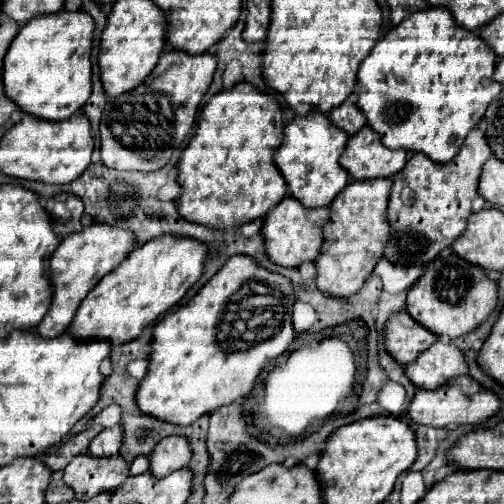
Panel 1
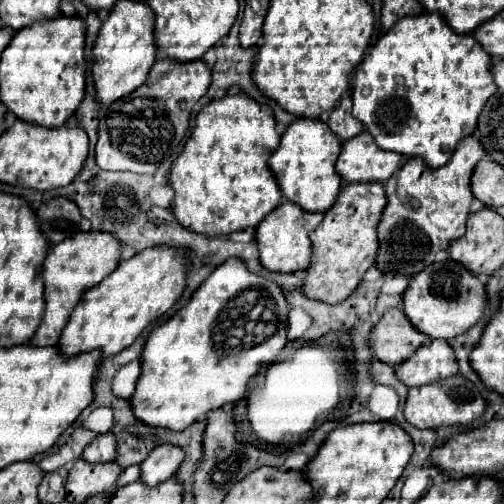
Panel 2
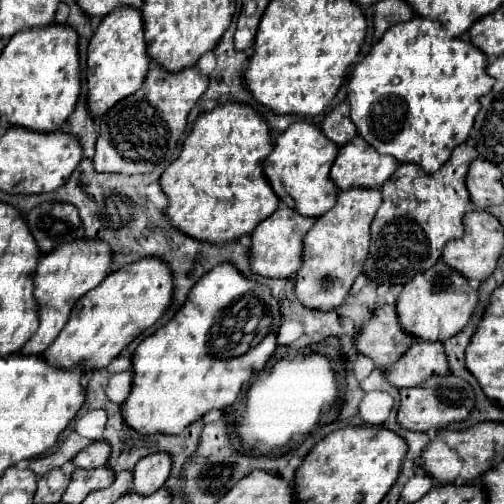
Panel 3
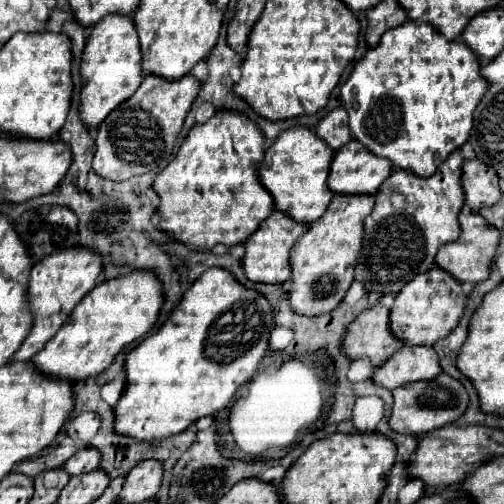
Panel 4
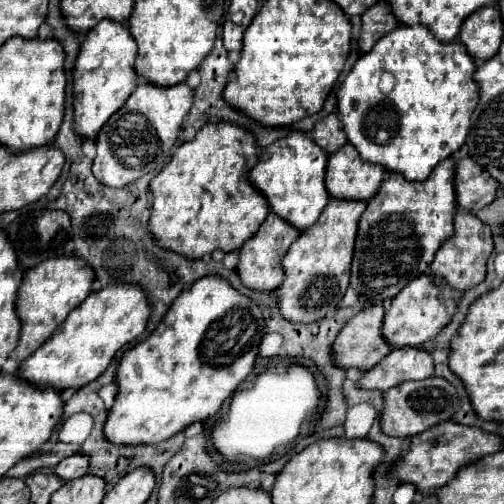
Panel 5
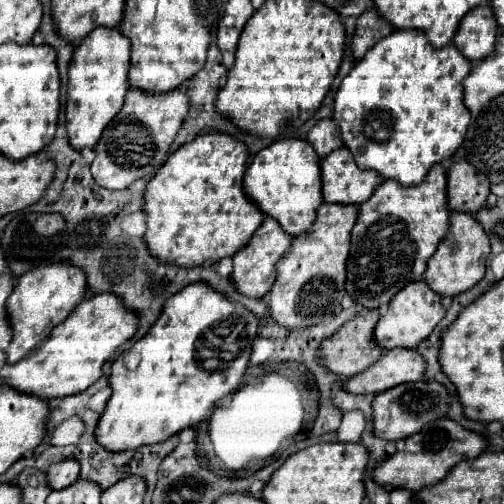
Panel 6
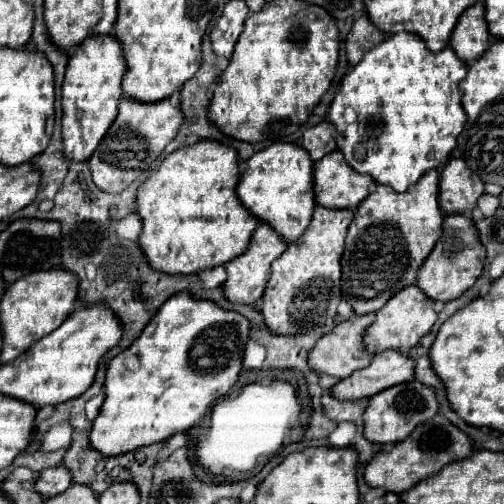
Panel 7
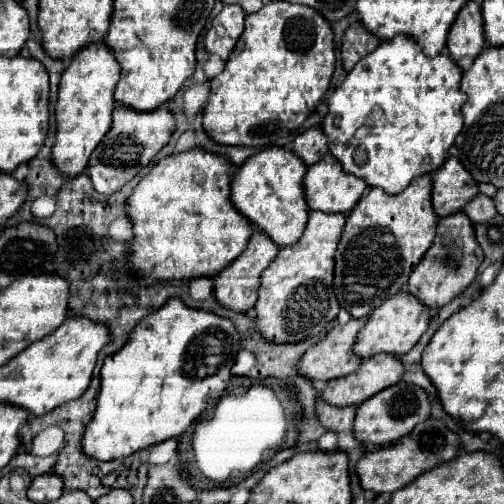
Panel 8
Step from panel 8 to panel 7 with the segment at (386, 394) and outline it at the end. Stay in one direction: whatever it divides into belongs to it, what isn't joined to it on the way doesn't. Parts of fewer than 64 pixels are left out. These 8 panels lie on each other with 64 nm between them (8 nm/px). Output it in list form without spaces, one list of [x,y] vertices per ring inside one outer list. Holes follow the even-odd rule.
[[[418,380],[392,386],[370,398],[368,408],[364,412],[364,436],[370,442],[378,442],[378,444],[400,442],[406,436],[410,436],[416,426],[434,418],[438,414],[438,410],[440,410],[440,402],[438,402],[436,390],[432,386],[426,386]]]

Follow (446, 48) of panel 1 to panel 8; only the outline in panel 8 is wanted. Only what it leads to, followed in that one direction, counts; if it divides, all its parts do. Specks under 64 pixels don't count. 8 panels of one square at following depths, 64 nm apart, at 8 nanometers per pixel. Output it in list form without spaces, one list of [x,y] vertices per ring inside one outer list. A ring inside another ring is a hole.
[[[398,34],[392,40],[384,40],[380,48],[364,56],[364,60],[348,72],[338,94],[328,98],[322,130],[330,136],[330,152],[340,160],[346,172],[364,178],[368,186],[384,188],[388,194],[402,192],[416,176],[436,172],[444,164],[448,148],[460,134],[464,124],[460,108],[466,100],[464,92],[460,92],[460,76],[462,68],[458,68],[448,54],[438,54],[436,58],[426,56],[412,36]]]

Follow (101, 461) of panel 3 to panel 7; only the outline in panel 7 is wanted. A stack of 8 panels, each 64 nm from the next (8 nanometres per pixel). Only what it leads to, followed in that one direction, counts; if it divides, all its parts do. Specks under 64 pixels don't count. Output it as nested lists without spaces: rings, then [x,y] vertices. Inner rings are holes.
[[[60,464],[54,468],[46,468],[38,474],[36,492],[40,492],[44,498],[50,498],[64,492],[70,484],[72,484],[72,472]]]

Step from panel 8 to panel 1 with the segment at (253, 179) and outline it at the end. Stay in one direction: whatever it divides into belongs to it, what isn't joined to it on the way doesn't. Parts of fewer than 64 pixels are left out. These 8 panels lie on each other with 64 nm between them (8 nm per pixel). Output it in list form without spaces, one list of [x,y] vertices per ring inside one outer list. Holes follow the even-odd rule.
[[[308,112],[306,116],[296,116],[284,128],[284,142],[274,154],[274,162],[282,172],[290,196],[300,198],[302,204],[308,208],[314,206],[330,206],[334,196],[348,184],[350,176],[340,166],[340,156],[346,150],[350,136],[332,124],[328,114],[322,112]]]

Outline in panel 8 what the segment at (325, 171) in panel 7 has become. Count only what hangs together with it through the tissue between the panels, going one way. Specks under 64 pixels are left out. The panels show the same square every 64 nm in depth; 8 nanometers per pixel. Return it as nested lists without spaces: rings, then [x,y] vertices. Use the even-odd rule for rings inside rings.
[[[328,154],[308,168],[304,188],[310,210],[348,214],[368,190],[368,184],[362,178],[344,172],[342,164]]]

